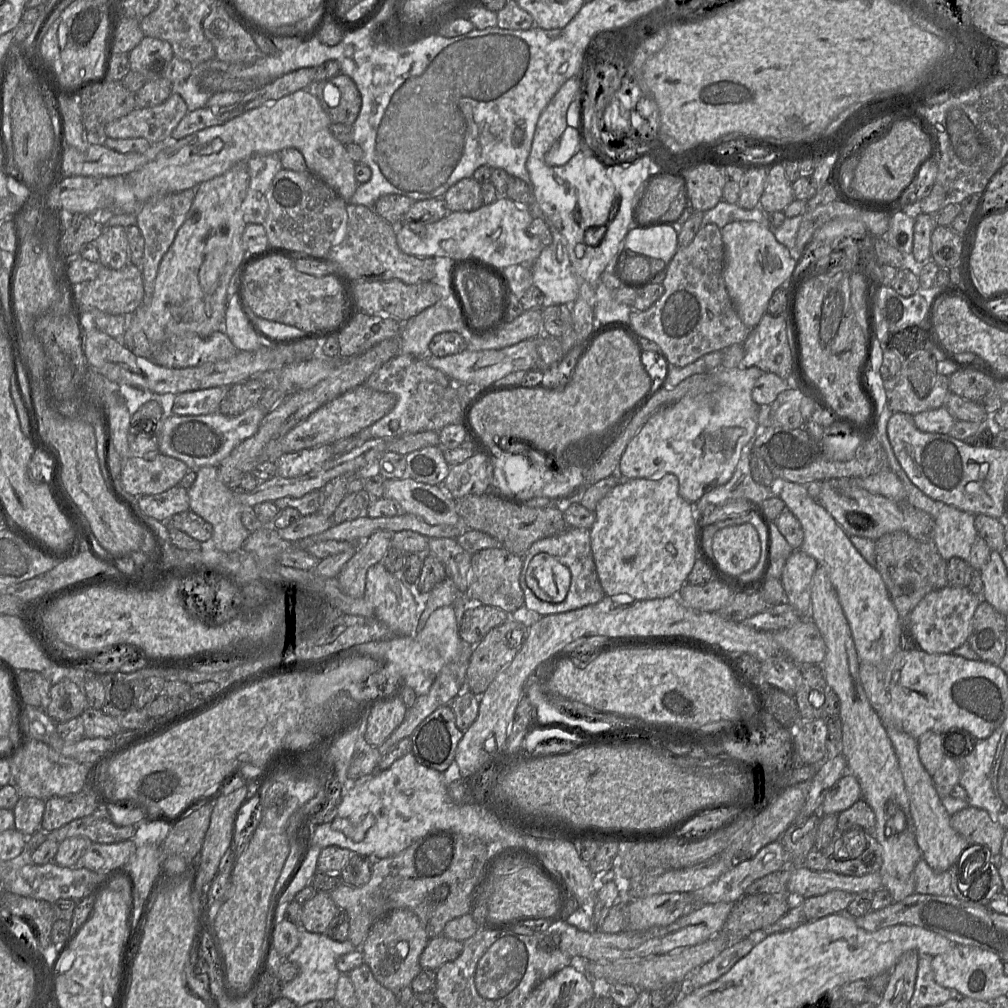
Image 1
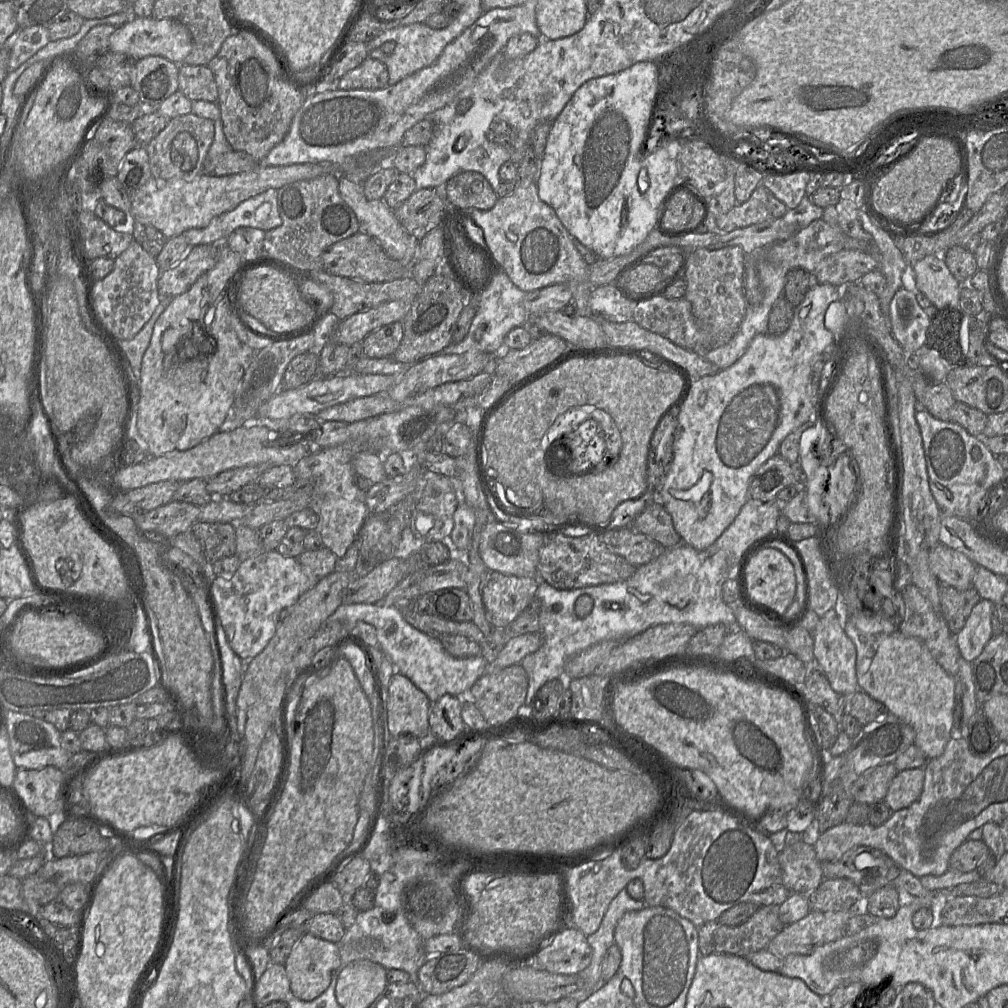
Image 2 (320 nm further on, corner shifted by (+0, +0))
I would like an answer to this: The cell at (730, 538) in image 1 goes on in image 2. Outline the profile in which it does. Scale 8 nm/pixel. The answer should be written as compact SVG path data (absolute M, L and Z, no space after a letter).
M765 547L746 567L749 596L765 607L791 618L786 611L796 596L796 576L791 559L777 548Z

